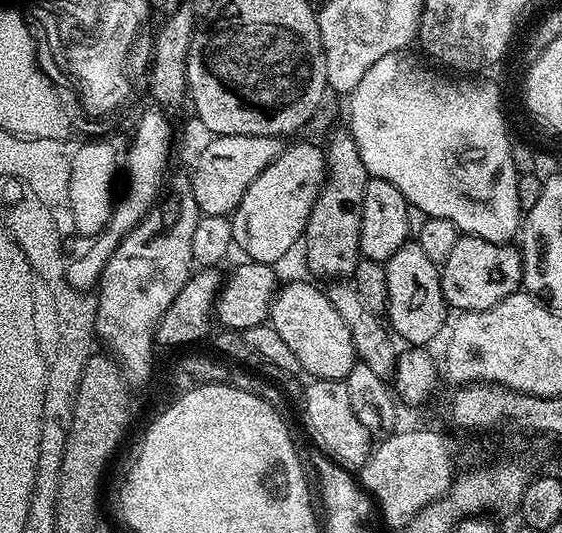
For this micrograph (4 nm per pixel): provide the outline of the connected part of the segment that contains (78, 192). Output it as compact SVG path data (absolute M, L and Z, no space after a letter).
M89 138L78 143L68 165L71 170L70 203L74 231L89 236L102 232L113 212L115 178L125 154L117 143L101 139Z

